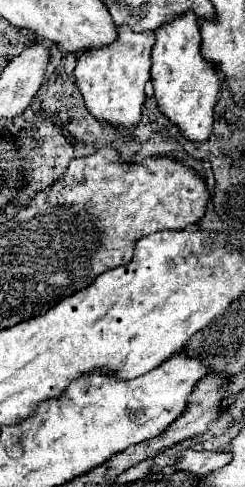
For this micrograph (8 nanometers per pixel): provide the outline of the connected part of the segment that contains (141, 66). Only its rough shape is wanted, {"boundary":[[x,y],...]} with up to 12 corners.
{"boundary":[[119,27],[77,59],[91,117],[139,125],[155,33]]}

